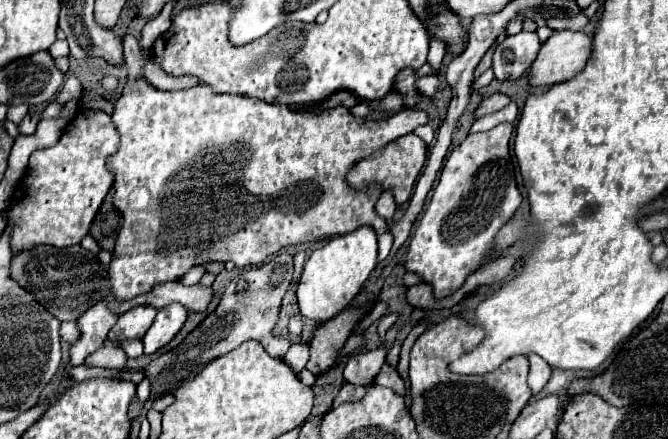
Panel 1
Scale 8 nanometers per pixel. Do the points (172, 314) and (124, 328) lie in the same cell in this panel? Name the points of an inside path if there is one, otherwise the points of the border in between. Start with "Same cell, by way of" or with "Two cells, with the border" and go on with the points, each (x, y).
Two cells, with the border (142, 339), (148, 328), (152, 325), (158, 309)

